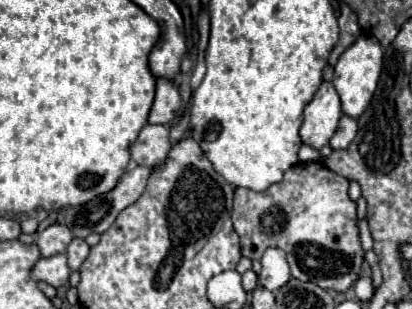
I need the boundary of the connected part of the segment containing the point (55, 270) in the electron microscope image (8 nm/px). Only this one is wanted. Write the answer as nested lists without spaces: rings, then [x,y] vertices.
[[[65,253],[41,259],[33,267],[33,279],[35,281],[45,281],[45,283],[53,285],[55,289],[69,283],[69,273],[71,273],[71,269],[67,265],[67,255]]]

